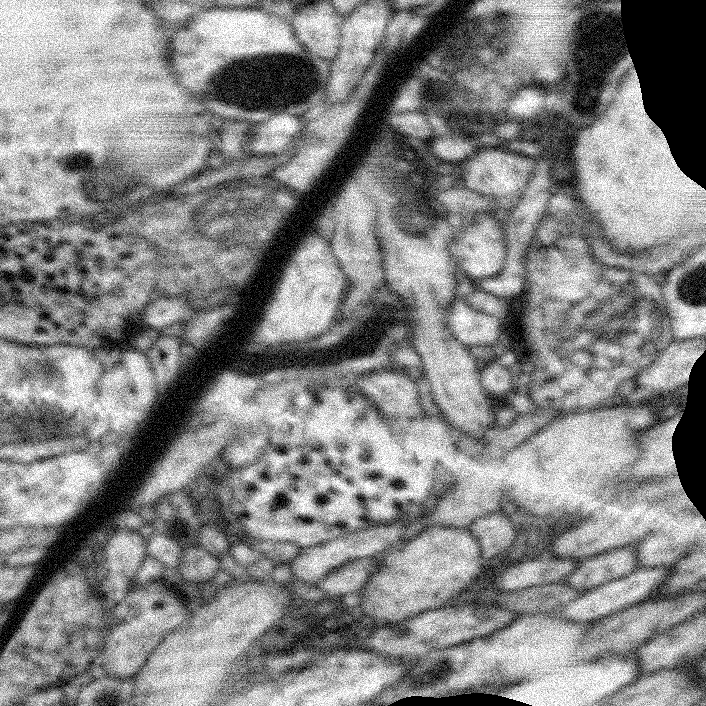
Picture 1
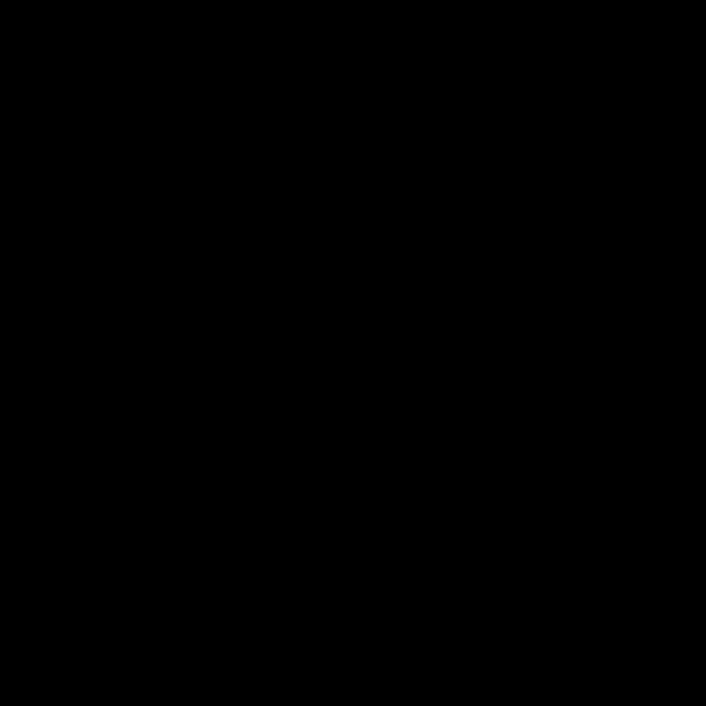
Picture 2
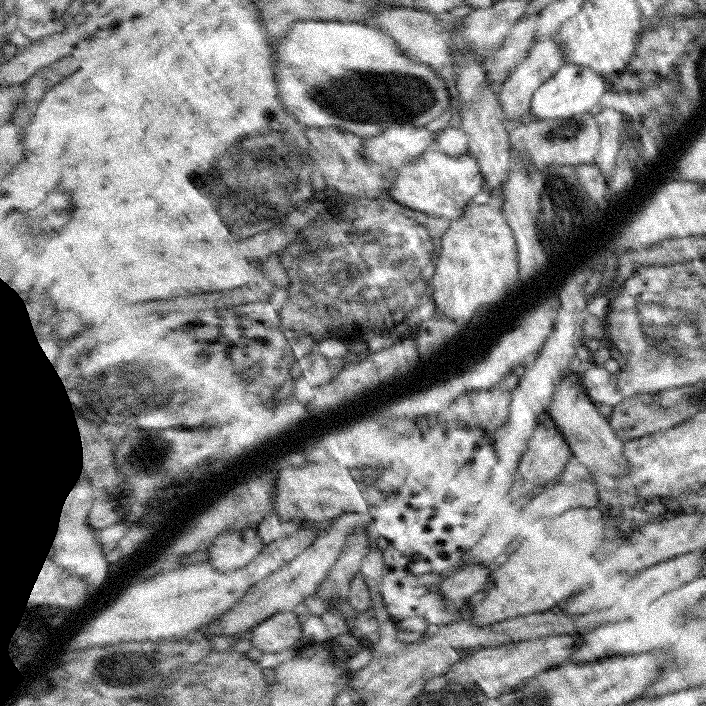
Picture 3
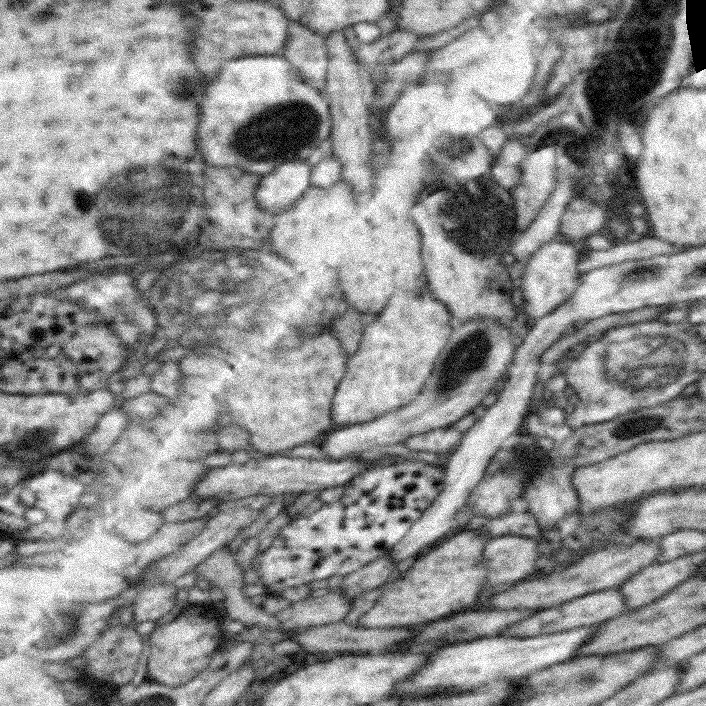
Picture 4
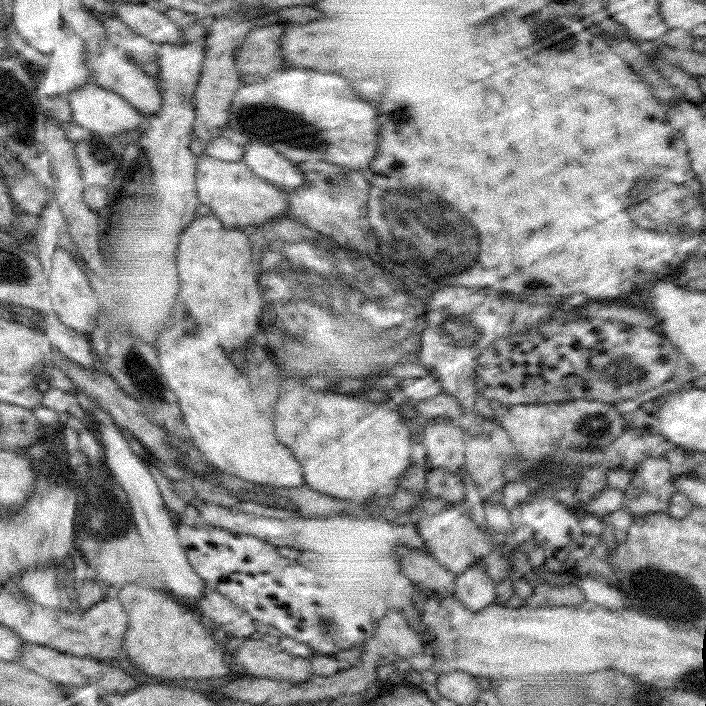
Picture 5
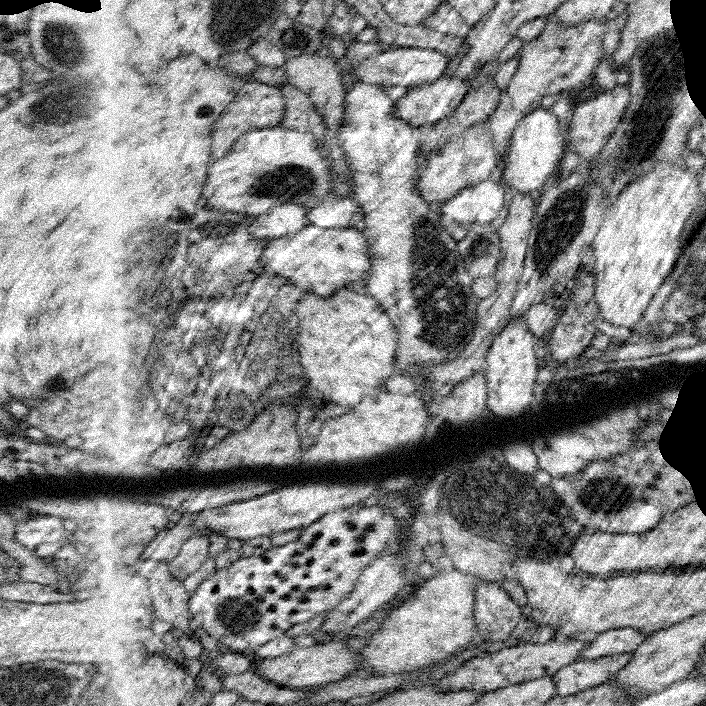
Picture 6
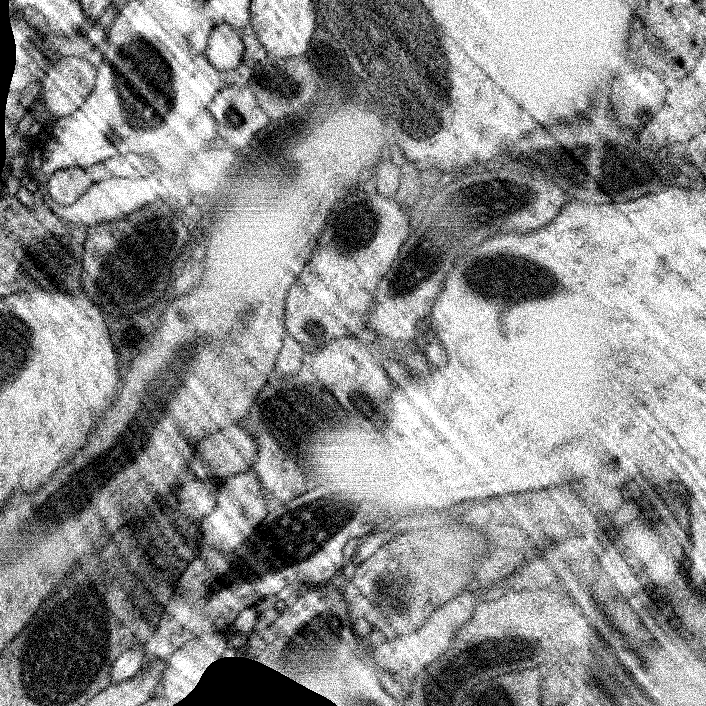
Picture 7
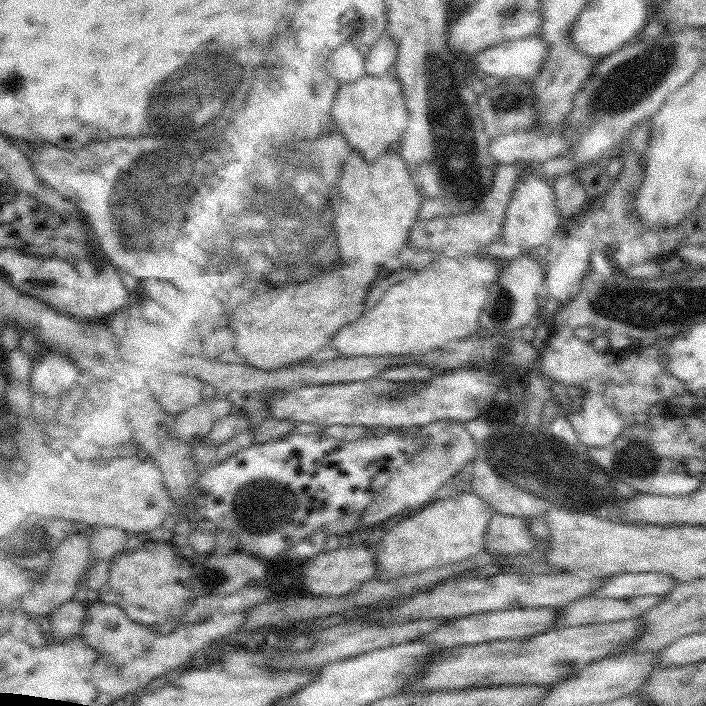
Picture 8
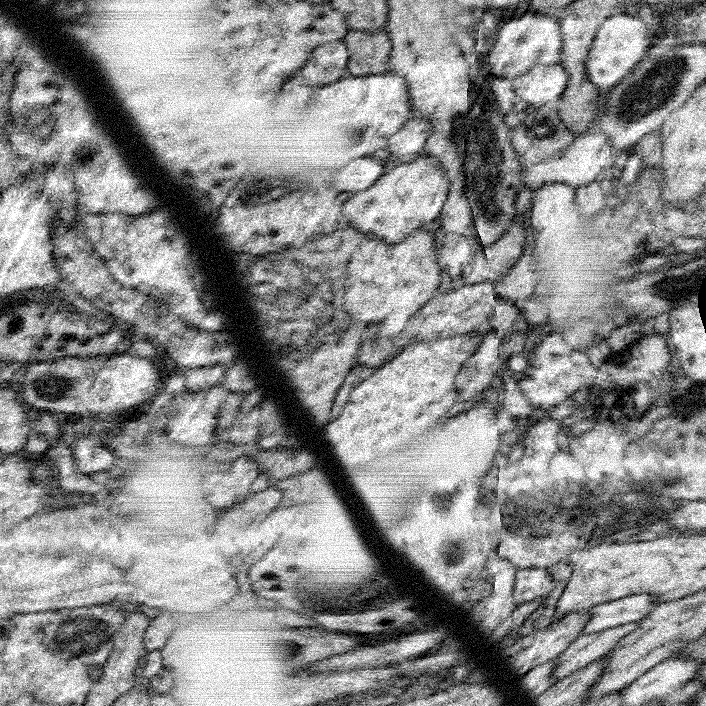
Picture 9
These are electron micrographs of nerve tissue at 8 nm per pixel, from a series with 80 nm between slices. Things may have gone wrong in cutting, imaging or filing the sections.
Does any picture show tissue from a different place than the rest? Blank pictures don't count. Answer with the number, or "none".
7

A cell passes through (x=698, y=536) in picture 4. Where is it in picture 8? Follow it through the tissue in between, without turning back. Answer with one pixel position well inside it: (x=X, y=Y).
(x=652, y=583)

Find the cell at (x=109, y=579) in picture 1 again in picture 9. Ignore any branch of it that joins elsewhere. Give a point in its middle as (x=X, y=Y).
(x=160, y=630)

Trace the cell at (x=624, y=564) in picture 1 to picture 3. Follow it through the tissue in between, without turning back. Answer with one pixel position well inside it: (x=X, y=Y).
(x=657, y=580)

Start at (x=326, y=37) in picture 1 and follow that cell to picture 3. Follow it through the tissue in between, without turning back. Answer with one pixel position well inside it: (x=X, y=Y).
(x=419, y=34)

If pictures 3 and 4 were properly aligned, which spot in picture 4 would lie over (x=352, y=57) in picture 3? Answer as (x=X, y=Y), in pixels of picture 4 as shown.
(x=258, y=93)

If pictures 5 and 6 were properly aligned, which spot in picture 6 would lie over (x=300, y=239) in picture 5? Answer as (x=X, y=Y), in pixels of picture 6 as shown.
(x=243, y=299)

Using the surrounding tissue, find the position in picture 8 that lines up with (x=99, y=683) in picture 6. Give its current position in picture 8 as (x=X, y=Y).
(x=80, y=541)

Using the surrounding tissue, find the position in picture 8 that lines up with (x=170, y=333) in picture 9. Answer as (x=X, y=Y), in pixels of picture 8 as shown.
(x=94, y=249)

